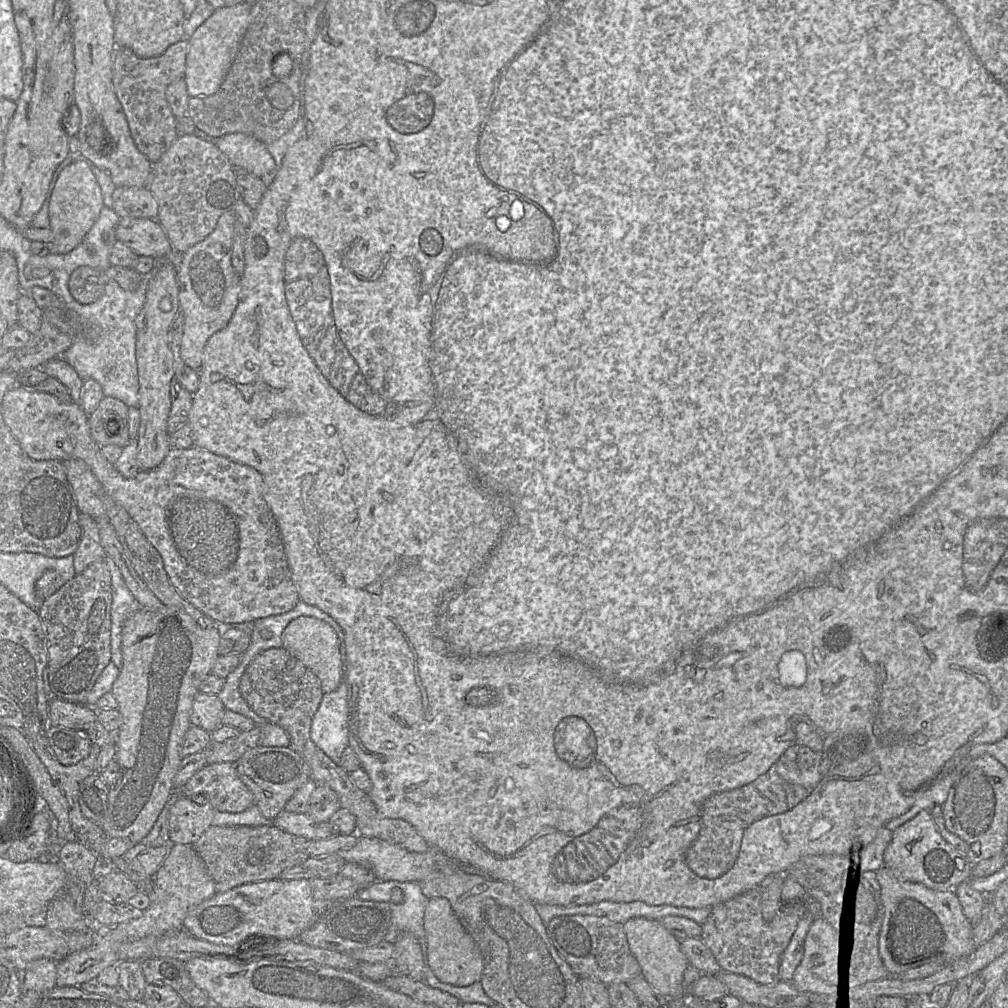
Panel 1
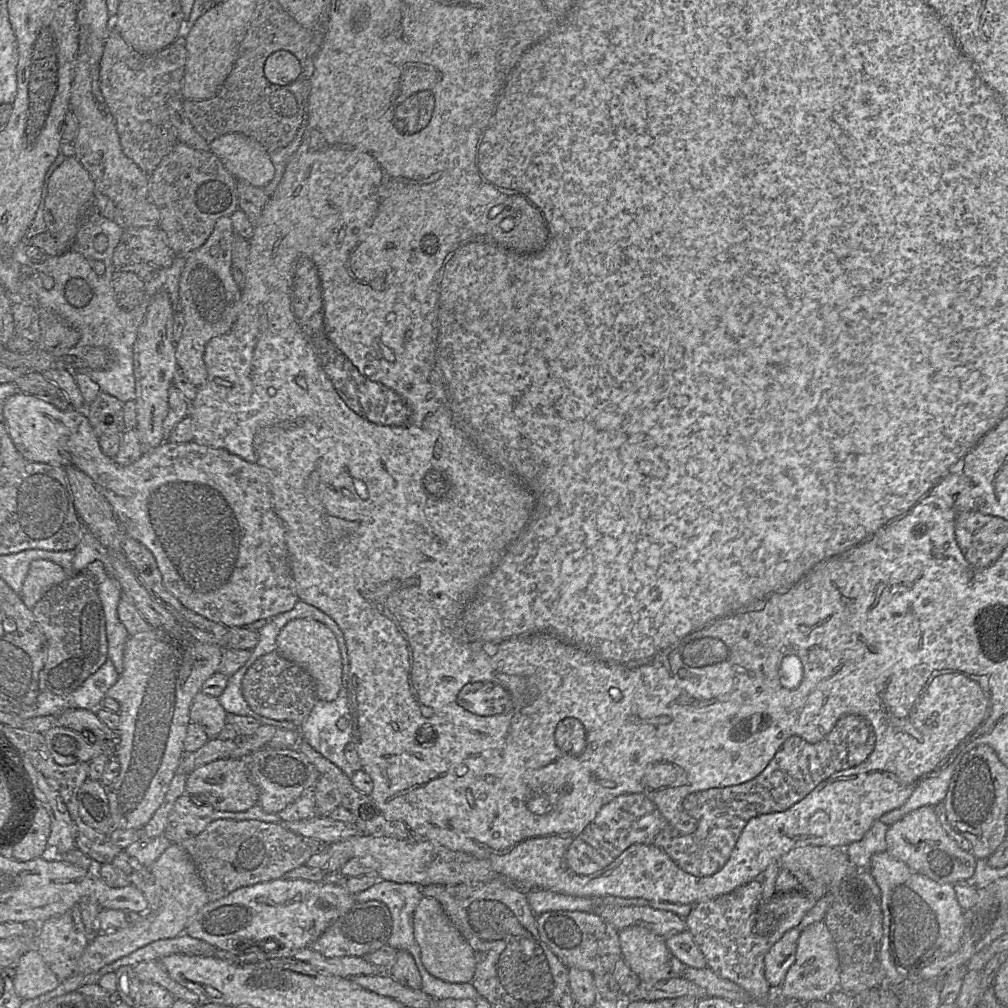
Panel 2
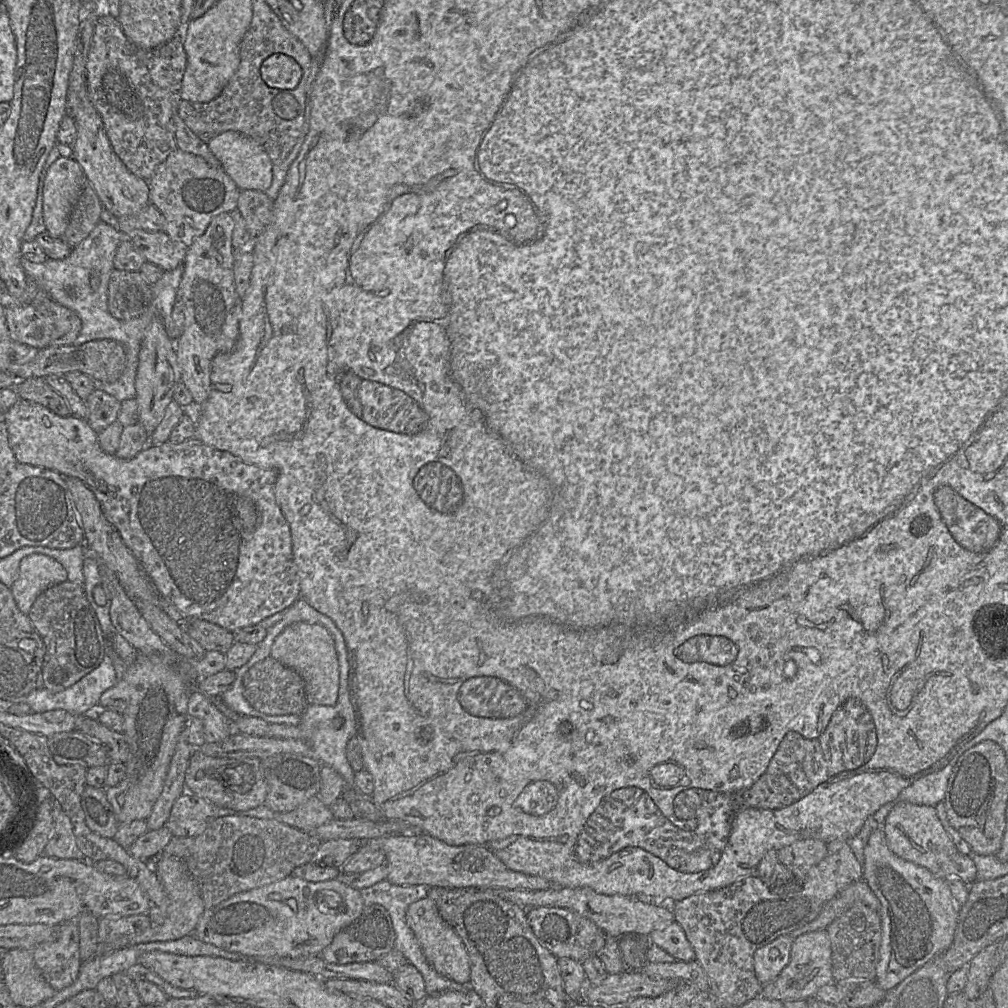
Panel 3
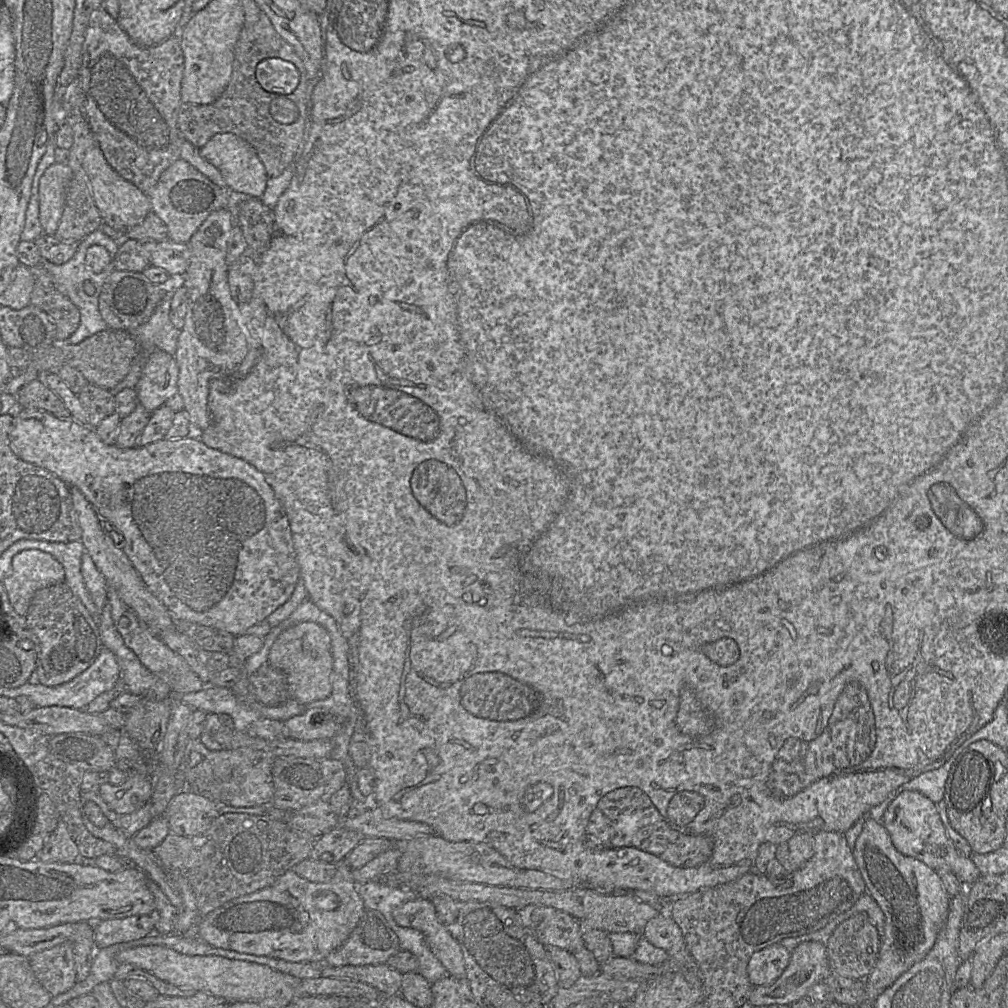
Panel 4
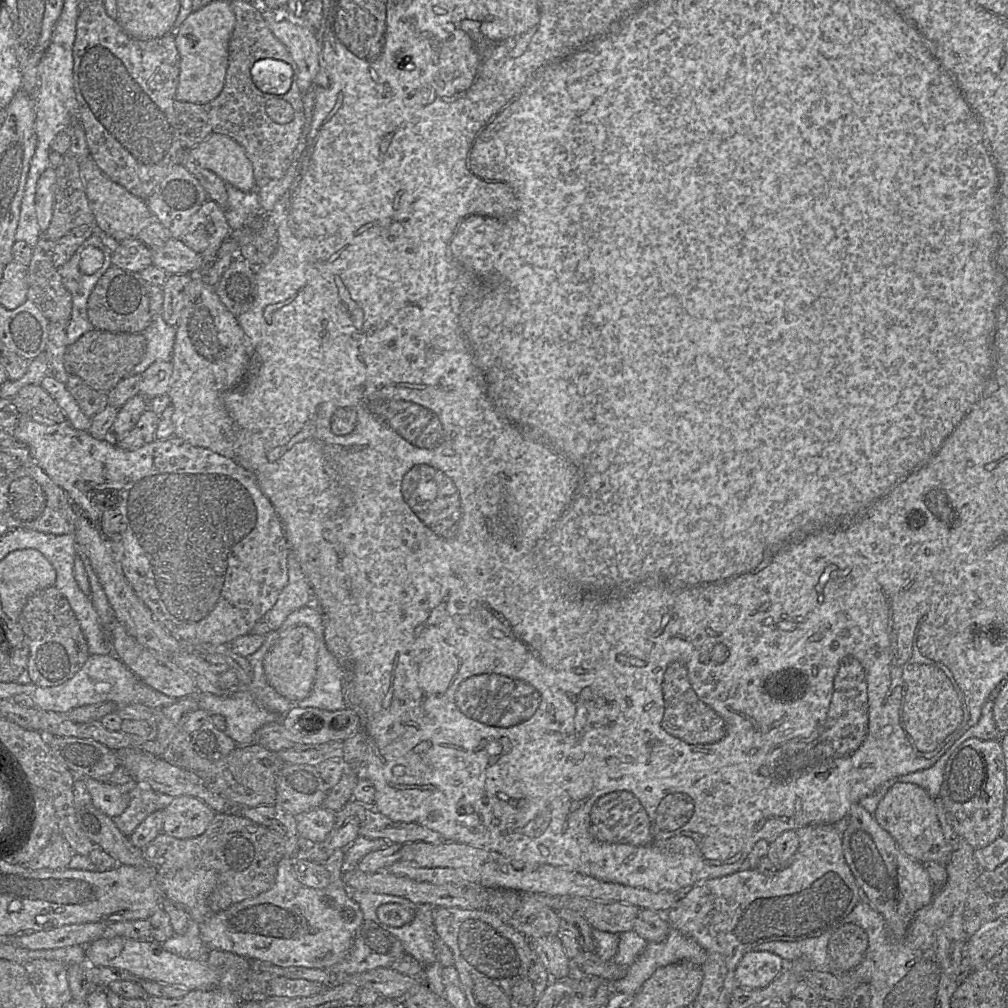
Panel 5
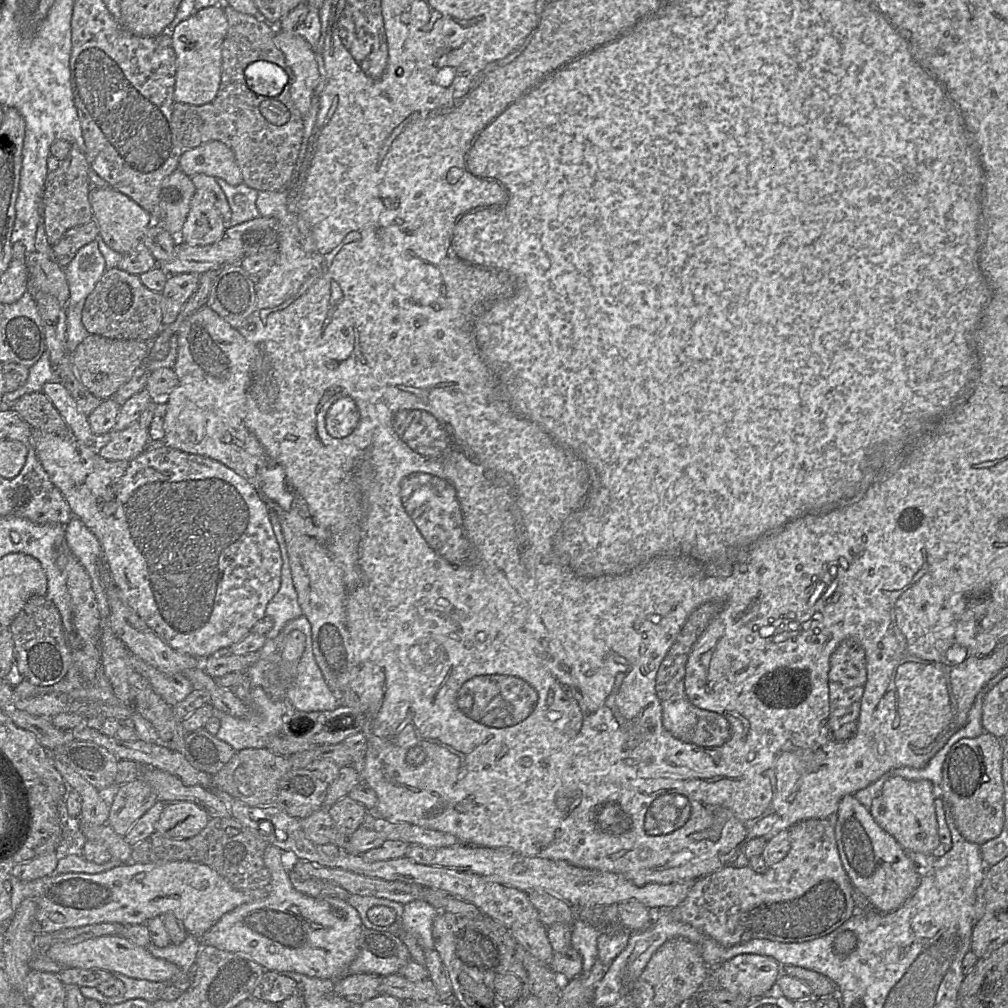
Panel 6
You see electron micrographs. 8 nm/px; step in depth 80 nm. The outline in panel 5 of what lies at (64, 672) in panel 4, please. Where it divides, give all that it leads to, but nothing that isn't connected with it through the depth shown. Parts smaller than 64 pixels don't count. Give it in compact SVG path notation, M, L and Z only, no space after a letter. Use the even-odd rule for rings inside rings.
M54 586L34 592L25 603L17 620L29 646L26 673L29 681L41 687L57 686L72 678L90 656L88 643L67 598Z

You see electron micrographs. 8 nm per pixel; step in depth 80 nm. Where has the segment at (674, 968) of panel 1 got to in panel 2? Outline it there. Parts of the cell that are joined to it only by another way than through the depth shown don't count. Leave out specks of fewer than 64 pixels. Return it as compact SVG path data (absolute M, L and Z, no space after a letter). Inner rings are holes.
M629 926L619 931L622 958L641 981L658 982L672 977L673 954L665 938L643 926Z

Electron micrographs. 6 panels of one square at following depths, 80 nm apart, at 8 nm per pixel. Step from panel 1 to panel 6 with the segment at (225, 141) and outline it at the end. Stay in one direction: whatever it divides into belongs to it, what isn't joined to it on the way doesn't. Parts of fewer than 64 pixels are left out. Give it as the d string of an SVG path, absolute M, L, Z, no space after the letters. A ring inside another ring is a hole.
M218 140L184 150L179 159L178 168L189 177L202 173L220 178L233 186L243 183L242 172L234 152Z

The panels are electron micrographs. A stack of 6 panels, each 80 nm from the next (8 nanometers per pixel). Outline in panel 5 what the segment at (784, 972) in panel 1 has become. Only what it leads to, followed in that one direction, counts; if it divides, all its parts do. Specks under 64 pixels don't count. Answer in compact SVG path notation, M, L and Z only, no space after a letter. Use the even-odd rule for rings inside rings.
M749 952L737 966L735 977L738 988L767 987L784 971L787 962L770 952Z

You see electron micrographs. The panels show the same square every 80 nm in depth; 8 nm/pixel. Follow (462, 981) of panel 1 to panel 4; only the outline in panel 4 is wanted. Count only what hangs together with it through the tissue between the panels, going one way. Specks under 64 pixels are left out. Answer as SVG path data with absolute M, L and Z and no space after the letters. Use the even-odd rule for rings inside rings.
M419 898L402 904L394 909L393 918L399 926L414 928L424 935L432 953L448 974L458 980L466 977L461 947L438 920L431 899Z

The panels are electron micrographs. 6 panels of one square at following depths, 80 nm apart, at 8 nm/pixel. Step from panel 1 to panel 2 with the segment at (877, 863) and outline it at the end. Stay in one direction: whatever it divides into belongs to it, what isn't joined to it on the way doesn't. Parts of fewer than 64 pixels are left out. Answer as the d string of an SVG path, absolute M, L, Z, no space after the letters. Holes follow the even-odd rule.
M880 820L875 821L867 833L859 841L853 842L846 848L849 860L859 870L869 870L872 856L886 851L886 832L888 826Z

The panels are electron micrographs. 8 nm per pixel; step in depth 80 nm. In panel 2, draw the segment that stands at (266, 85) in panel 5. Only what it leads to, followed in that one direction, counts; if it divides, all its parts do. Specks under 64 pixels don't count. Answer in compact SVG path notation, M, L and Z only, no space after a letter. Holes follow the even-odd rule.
M277 51L266 59L263 71L270 83L286 86L300 76L301 65L290 52Z

